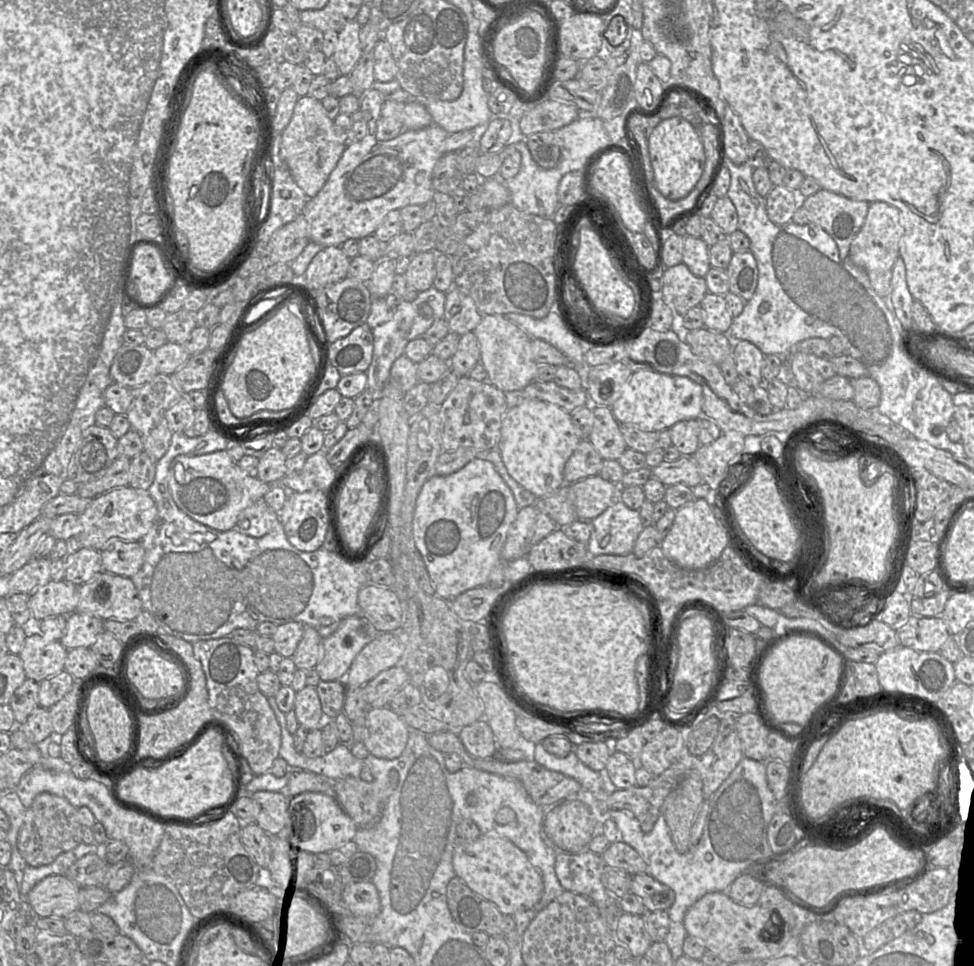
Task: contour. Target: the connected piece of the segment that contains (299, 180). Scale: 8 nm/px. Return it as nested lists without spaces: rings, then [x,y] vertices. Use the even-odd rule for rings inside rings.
[[[309,95],[298,99],[289,124],[281,132],[280,156],[297,185],[312,198],[325,185],[346,145],[319,101]]]

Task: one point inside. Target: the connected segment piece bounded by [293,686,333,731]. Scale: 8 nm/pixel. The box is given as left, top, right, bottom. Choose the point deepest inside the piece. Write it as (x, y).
(307, 706)

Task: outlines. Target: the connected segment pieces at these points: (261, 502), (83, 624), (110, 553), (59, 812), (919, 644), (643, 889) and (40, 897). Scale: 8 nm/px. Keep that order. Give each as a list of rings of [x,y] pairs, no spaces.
[[[258,499],[241,511],[234,529],[247,536],[260,538],[266,535],[277,521],[280,521],[278,513],[264,499]]]
[[[75,611],[67,616],[61,644],[71,650],[78,647],[91,647],[104,631],[104,620],[86,613]]]
[[[110,539],[99,552],[102,570],[120,576],[132,577],[144,561],[144,548],[140,541]]]
[[[43,792],[26,810],[20,828],[17,847],[27,865],[39,867],[52,863],[57,856],[82,843],[82,825],[76,821],[76,807],[67,799]]]
[[[911,615],[902,626],[895,629],[902,646],[920,652],[938,652],[942,645],[952,636],[942,617]]]
[[[649,874],[632,875],[630,892],[642,900],[648,912],[668,910],[675,901],[674,891]]]
[[[49,875],[24,897],[38,917],[65,919],[79,909],[79,891],[66,875]]]

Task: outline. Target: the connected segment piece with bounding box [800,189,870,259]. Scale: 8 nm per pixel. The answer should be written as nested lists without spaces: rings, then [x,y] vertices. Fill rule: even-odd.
[[[825,189],[800,202],[808,212],[810,223],[821,227],[835,241],[841,259],[847,259],[850,245],[864,224],[869,204]]]

